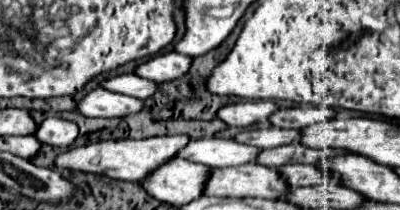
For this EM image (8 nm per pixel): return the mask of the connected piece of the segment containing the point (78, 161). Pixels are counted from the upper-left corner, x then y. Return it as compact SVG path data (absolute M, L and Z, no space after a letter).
M173 135L173 137L147 137L147 139L121 139L121 141L99 141L87 147L71 149L55 159L59 167L73 169L73 171L87 171L87 173L103 173L111 179L123 179L123 181L143 181L147 175L151 175L159 165L165 165L165 161L177 157L179 149L191 141L189 135Z

